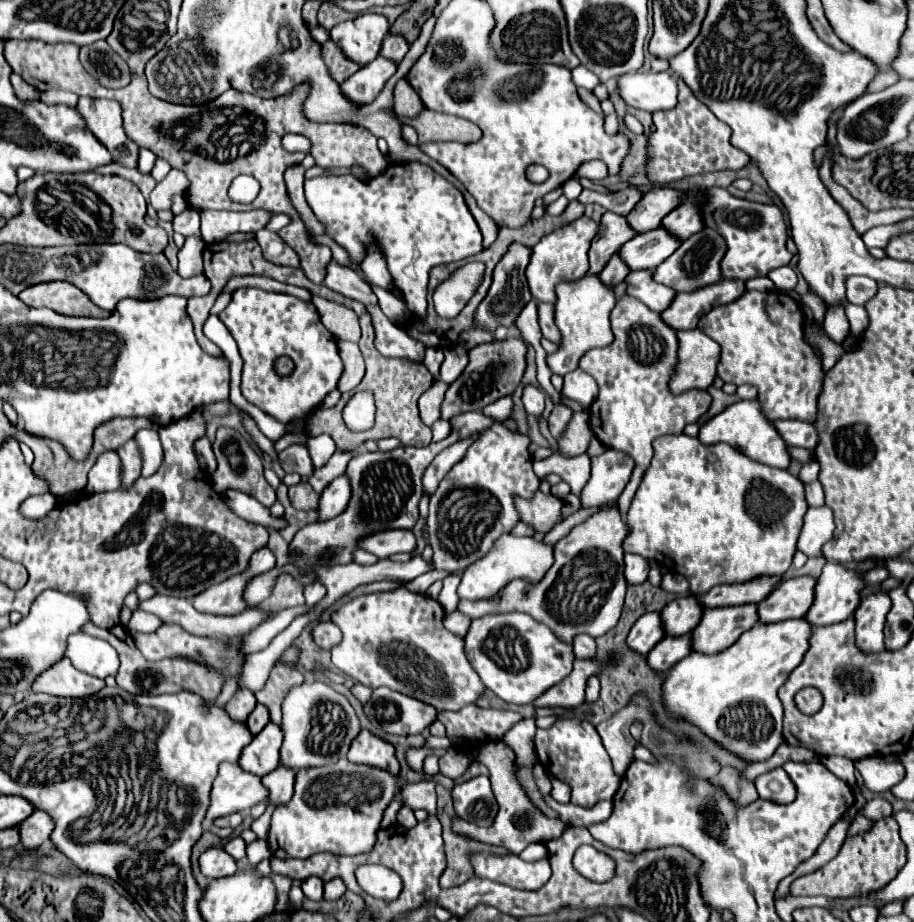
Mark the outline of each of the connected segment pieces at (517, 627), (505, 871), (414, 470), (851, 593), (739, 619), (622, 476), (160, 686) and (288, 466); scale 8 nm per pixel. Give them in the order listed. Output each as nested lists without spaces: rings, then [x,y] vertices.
[[[522,612],[476,618],[464,640],[468,662],[484,686],[510,704],[532,704],[542,692],[572,672],[572,646],[560,642],[548,626]]]
[[[474,856],[476,876],[490,878],[512,888],[538,890],[550,878],[550,862],[542,858],[538,862],[524,862],[518,856]]]
[[[458,414],[450,420],[452,432],[448,438],[440,442],[432,442],[424,448],[408,448],[398,446],[390,452],[358,452],[348,462],[346,474],[352,486],[352,498],[346,510],[326,522],[308,524],[296,532],[292,546],[288,546],[288,564],[296,566],[304,574],[316,574],[316,568],[350,564],[354,562],[354,552],[360,548],[360,538],[366,534],[376,534],[378,530],[394,530],[394,528],[414,528],[418,522],[418,502],[422,496],[422,474],[432,462],[432,458],[442,452],[446,446],[454,444],[460,438],[482,432],[492,426],[492,420],[476,414]]]
[[[826,562],[822,576],[814,588],[814,604],[806,620],[812,626],[828,626],[852,616],[860,604],[860,590],[864,588],[858,572],[846,570],[834,562]]]
[[[732,606],[732,608],[706,608],[700,624],[690,632],[692,650],[700,654],[716,654],[732,646],[742,632],[758,622],[756,606]]]
[[[608,450],[592,458],[592,476],[582,490],[582,506],[600,506],[602,502],[618,500],[628,478],[632,476],[634,462],[620,450]]]
[[[84,626],[86,634],[98,636],[106,642],[110,642],[118,656],[120,656],[120,668],[116,674],[116,682],[122,690],[130,692],[130,694],[144,694],[144,696],[156,696],[156,694],[176,694],[180,690],[192,690],[194,694],[200,694],[200,698],[204,698],[204,702],[214,702],[214,698],[220,694],[220,686],[224,682],[222,676],[218,676],[216,672],[208,670],[206,666],[200,666],[196,662],[184,660],[184,658],[176,658],[176,660],[160,660],[160,662],[146,662],[144,656],[140,654],[140,650],[132,644],[128,646],[122,638],[114,636],[110,630],[102,630],[98,626]]]
[[[292,444],[288,446],[286,450],[282,450],[278,454],[278,462],[280,466],[284,468],[286,474],[300,474],[302,478],[308,478],[312,474],[312,462],[310,462],[310,456],[308,456],[308,450],[304,444]]]

